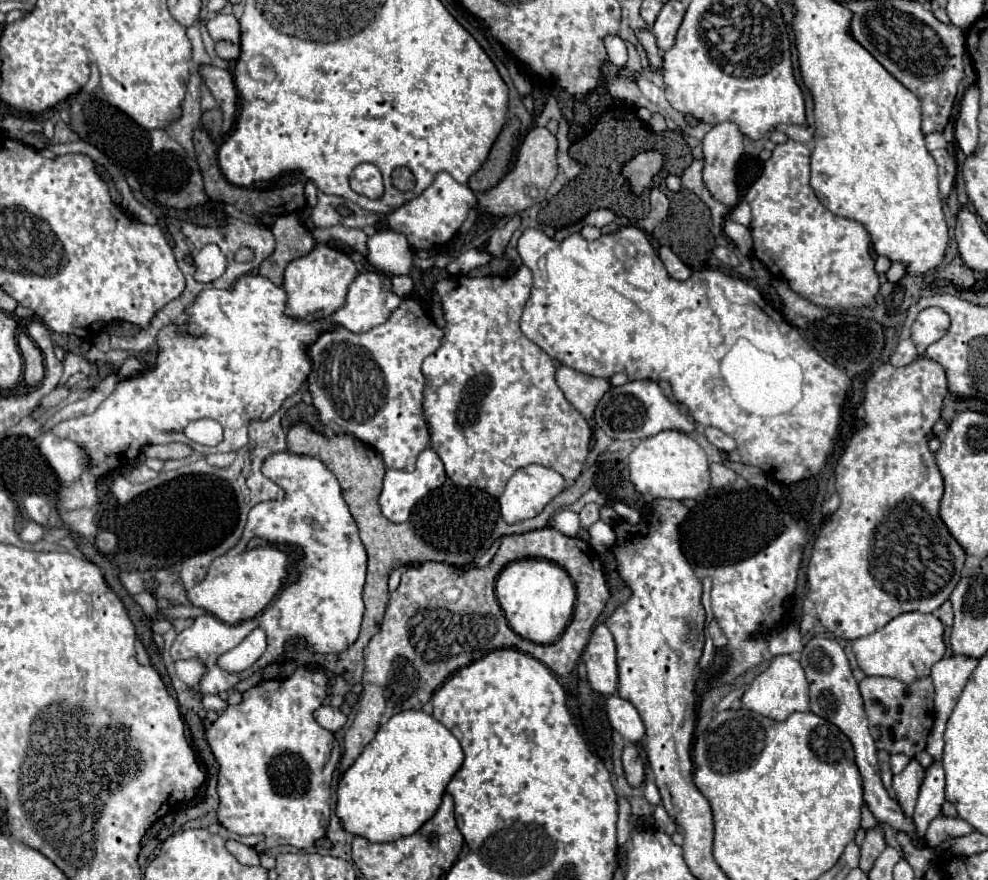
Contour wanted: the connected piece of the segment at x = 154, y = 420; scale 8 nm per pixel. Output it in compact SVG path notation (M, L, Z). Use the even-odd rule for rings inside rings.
M249 273L243 275L237 283L235 289L223 291L223 289L205 289L195 305L191 305L187 311L191 315L189 331L193 335L177 335L177 327L165 327L157 335L157 345L159 345L159 355L157 355L157 365L155 369L135 375L131 379L125 379L119 383L115 393L103 401L103 409L99 407L91 417L75 417L69 421L61 421L59 427L53 431L59 437L65 437L65 431L69 431L69 439L75 441L77 445L83 447L87 455L87 471L81 475L79 483L73 485L61 485L61 505L63 509L77 509L77 507L91 507L97 503L97 479L111 469L127 463L127 459L135 459L141 451L143 445L151 443L173 443L181 441L187 443L191 449L197 453L209 455L209 453L227 453L227 451L239 451L247 443L247 423L251 419L269 419L281 403L293 395L301 383L309 377L311 373L311 355L309 347L327 331L331 331L335 325L349 329L351 333L365 333L381 323L385 323L391 313L399 307L401 299L389 291L389 281L381 277L379 273L363 273L357 275L353 281L353 287L347 293L347 301L343 307L333 311L327 317L319 317L313 321L307 319L295 319L285 313L287 307L287 293L283 287L273 285L269 279ZM201 417L211 417L221 427L225 429L225 441L221 441L217 447L205 447L199 443L193 443L185 437L183 429Z

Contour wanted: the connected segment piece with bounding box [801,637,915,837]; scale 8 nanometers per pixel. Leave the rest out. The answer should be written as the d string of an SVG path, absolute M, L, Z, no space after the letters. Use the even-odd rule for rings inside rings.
M811 637L805 645L805 649L801 651L801 665L803 665L807 681L809 681L809 709L815 715L837 725L853 743L855 763L857 763L861 779L863 779L863 799L865 799L869 811L873 813L873 817L879 823L889 823L895 831L905 831L913 837L913 831L915 831L913 821L903 815L899 803L887 795L887 791L881 783L879 767L877 767L877 747L875 747L875 741L871 739L871 733L867 727L867 715L863 711L863 697L859 695L859 687L851 673L843 647L835 639Z

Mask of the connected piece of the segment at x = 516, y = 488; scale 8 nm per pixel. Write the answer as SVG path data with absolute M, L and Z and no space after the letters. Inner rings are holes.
M527 465L509 479L499 497L501 515L507 523L531 519L563 489L565 479L559 473L543 465Z

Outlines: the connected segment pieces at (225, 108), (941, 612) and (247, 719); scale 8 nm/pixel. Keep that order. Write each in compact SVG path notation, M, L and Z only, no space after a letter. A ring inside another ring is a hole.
M199 65L197 73L201 75L203 83L209 87L209 91L213 93L215 101L219 103L219 107L223 111L225 125L222 125L221 133L216 141L221 144L223 137L231 131L233 117L235 117L235 111L237 111L237 91L235 91L235 85L233 85L233 77L227 69L219 69L219 67L213 67L213 65Z
M945 601L945 603L935 611L935 615L941 619L943 625L947 625L947 627L953 625L953 609L951 609L951 603L949 603L949 601Z
M323 667L295 669L285 681L267 679L243 693L241 703L227 707L207 731L207 743L219 763L217 795L219 823L237 835L265 835L271 847L293 845L309 849L321 839L331 815L331 781L341 759L341 747L335 735L315 721L315 711L327 697L327 675Z

